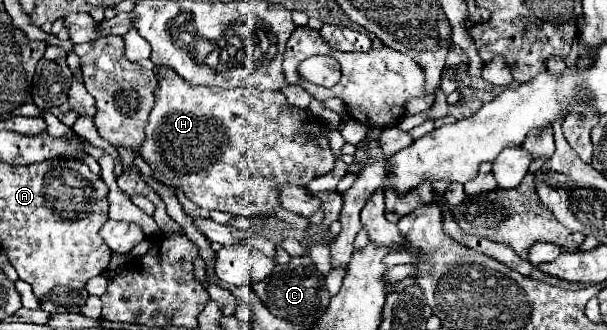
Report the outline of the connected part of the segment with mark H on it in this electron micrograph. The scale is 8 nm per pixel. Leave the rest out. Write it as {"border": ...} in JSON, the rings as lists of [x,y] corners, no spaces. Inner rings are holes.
{"border":[[[166,68],[158,72],[158,78],[160,86],[146,126],[142,158],[152,166],[162,184],[180,186],[196,206],[248,218],[275,217],[280,206],[278,186],[290,182],[307,187],[313,179],[334,168],[336,158],[330,152],[324,122],[312,116],[310,110],[290,106],[282,92],[254,90],[254,86],[234,90],[190,86],[174,70]]]}

